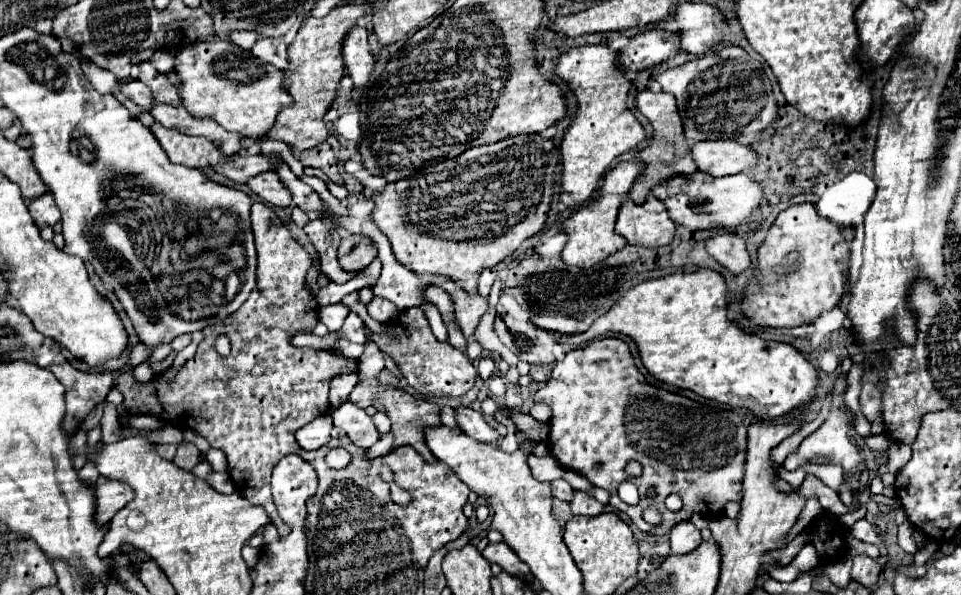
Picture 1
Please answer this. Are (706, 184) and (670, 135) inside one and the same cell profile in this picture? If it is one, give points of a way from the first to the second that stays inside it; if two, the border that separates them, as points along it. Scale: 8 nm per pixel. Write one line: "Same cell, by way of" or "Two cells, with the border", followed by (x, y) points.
Two cells, with the border (652, 194), (652, 190), (659, 183), (663, 183), (663, 181), (671, 177), (694, 175), (699, 171)

